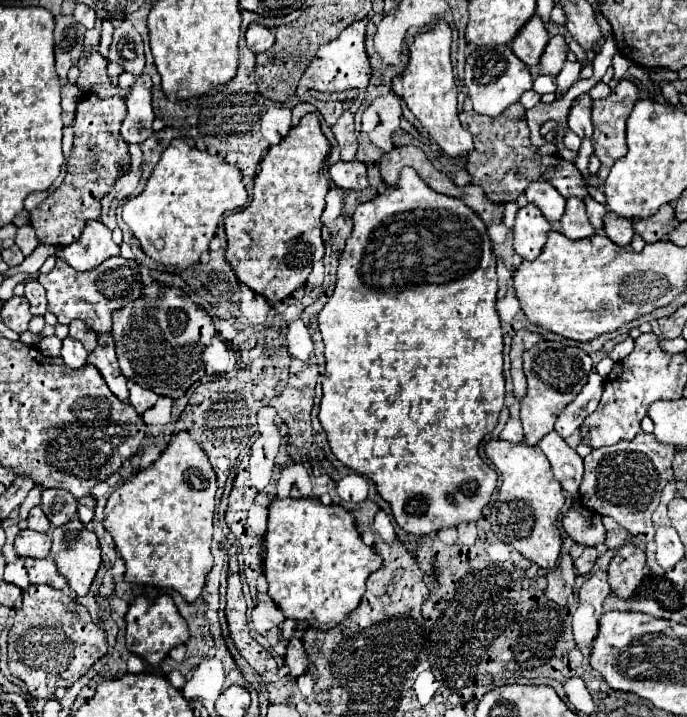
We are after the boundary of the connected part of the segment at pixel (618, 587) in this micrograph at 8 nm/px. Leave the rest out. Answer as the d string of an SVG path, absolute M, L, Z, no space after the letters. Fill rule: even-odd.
M634 544L620 546L608 568L608 584L612 592L618 598L628 600L644 578L644 566L646 566L644 550L636 548Z

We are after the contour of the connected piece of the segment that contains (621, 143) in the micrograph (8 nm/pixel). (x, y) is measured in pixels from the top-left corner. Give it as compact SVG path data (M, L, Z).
M620 82L608 98L594 100L594 106L592 106L592 124L594 124L592 140L594 140L596 156L602 164L598 174L596 174L600 182L604 182L608 178L608 172L610 172L612 164L628 152L628 148L626 148L626 120L628 120L634 104L638 100L640 100L640 92L638 92L636 84L632 84L632 82Z

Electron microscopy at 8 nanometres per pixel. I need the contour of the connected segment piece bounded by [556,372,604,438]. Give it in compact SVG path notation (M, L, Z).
M590 372L588 384L582 388L582 392L562 410L562 414L556 420L556 432L562 438L568 438L582 422L586 416L590 416L598 404L600 396L604 390L604 378L598 372Z

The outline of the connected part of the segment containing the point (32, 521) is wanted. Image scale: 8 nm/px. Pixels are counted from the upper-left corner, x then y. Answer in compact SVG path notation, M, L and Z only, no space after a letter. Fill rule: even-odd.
M40 506L32 508L30 514L28 514L28 528L30 530L38 530L38 532L48 532L50 530L50 520L46 518L46 514L42 512Z

